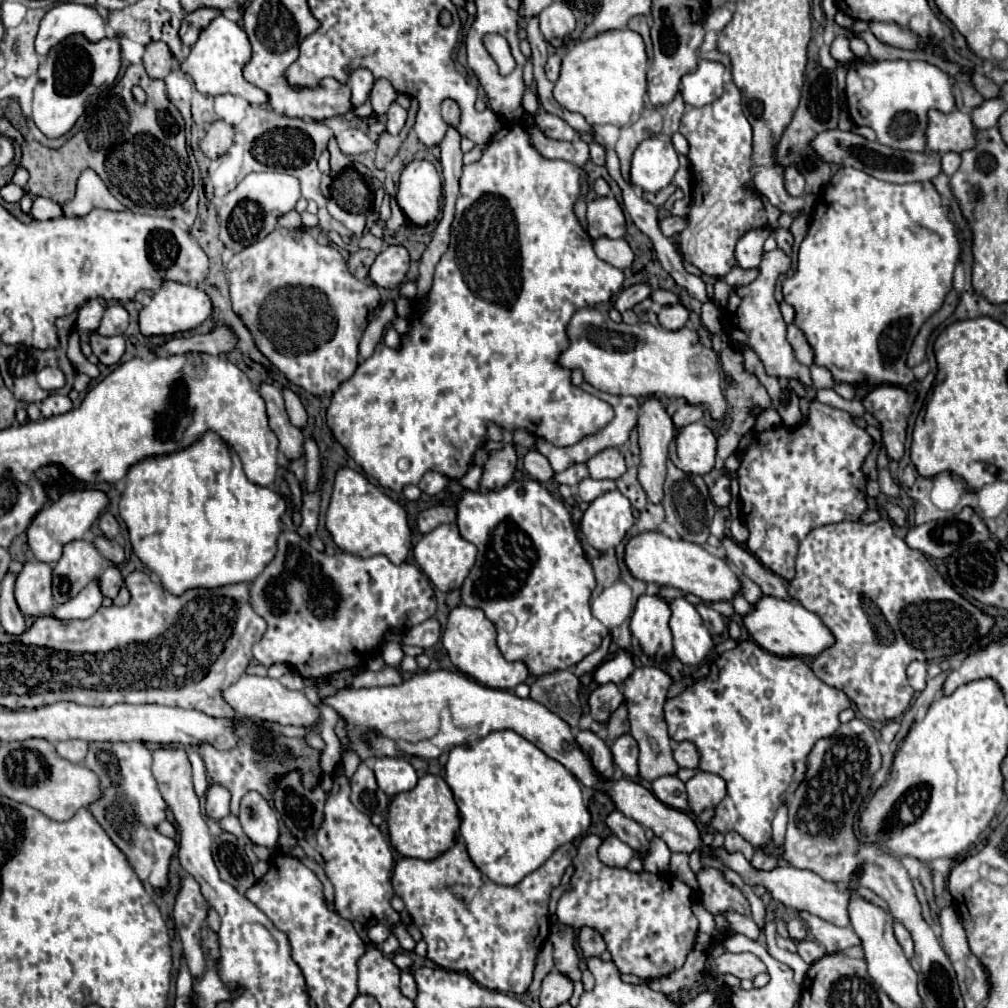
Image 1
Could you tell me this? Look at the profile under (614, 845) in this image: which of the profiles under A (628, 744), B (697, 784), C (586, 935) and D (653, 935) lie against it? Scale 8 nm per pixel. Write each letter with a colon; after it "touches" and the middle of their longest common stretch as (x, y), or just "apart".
A: apart
B: apart
C: apart
D: touches (602, 861)

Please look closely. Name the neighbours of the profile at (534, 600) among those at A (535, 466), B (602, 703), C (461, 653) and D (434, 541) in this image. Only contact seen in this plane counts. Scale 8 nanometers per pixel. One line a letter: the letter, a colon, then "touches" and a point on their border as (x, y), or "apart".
A: touches (533, 479)
B: apart
C: touches (496, 637)
D: touches (475, 552)

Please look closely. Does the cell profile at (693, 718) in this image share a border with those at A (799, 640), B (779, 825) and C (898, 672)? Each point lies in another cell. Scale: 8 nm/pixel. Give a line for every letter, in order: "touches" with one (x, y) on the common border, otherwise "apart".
A: touches (777, 654)
B: touches (772, 821)
C: touches (826, 683)

